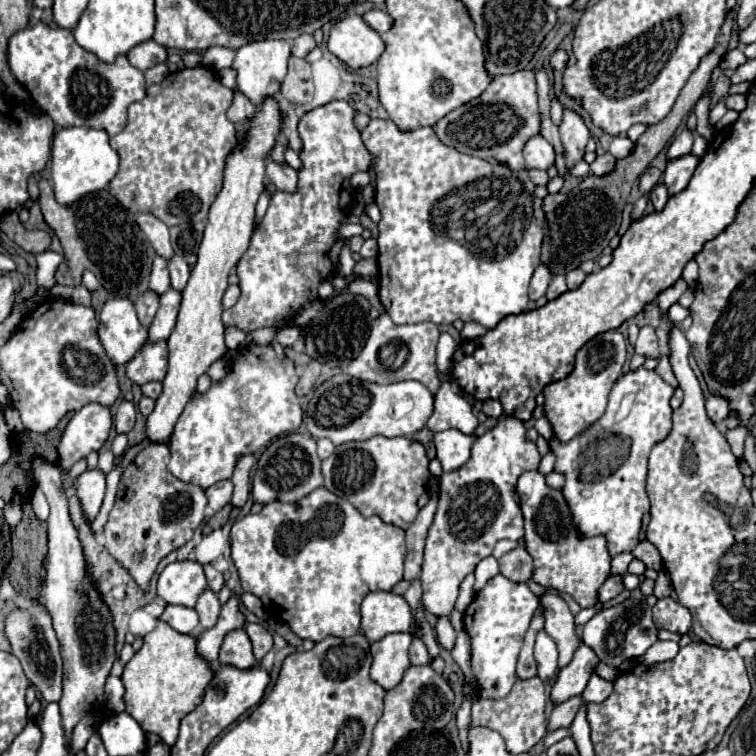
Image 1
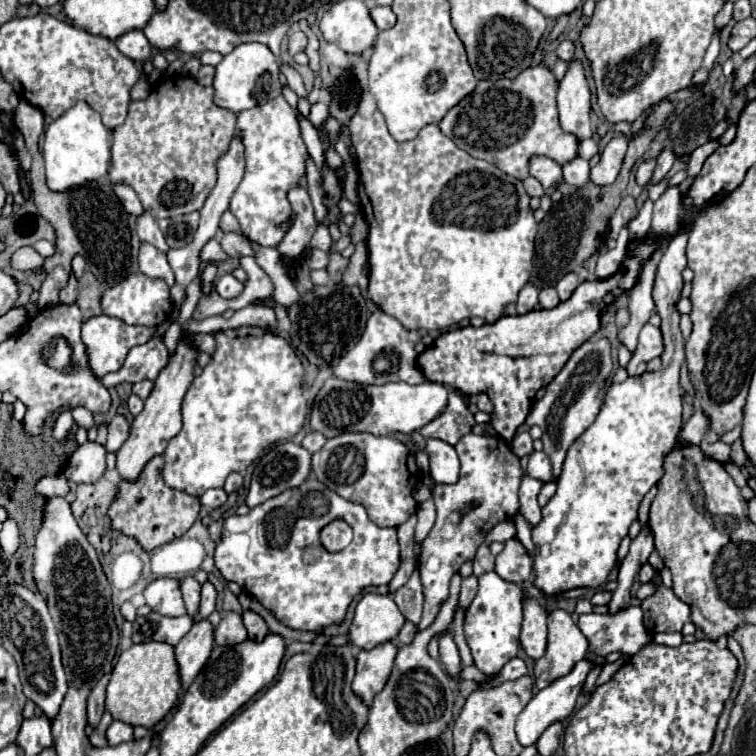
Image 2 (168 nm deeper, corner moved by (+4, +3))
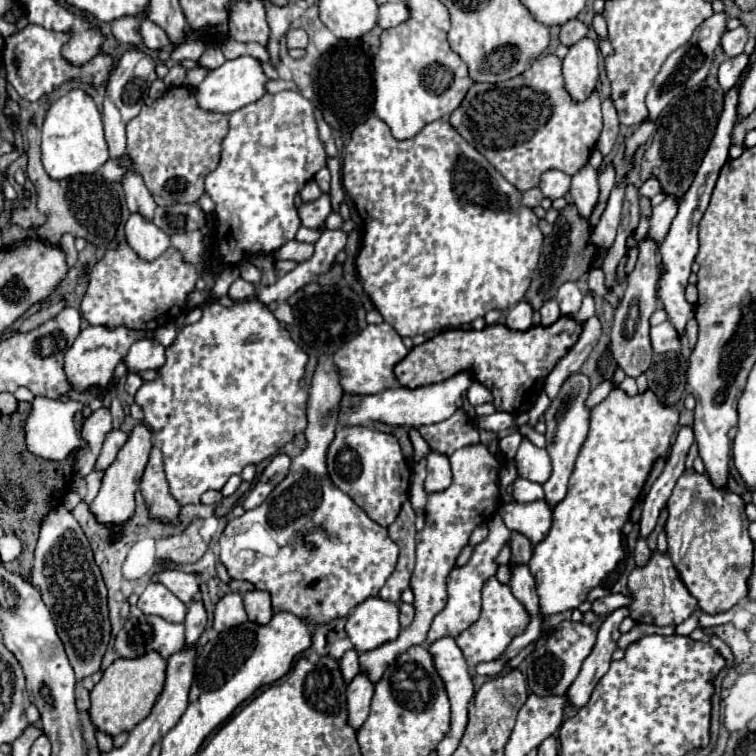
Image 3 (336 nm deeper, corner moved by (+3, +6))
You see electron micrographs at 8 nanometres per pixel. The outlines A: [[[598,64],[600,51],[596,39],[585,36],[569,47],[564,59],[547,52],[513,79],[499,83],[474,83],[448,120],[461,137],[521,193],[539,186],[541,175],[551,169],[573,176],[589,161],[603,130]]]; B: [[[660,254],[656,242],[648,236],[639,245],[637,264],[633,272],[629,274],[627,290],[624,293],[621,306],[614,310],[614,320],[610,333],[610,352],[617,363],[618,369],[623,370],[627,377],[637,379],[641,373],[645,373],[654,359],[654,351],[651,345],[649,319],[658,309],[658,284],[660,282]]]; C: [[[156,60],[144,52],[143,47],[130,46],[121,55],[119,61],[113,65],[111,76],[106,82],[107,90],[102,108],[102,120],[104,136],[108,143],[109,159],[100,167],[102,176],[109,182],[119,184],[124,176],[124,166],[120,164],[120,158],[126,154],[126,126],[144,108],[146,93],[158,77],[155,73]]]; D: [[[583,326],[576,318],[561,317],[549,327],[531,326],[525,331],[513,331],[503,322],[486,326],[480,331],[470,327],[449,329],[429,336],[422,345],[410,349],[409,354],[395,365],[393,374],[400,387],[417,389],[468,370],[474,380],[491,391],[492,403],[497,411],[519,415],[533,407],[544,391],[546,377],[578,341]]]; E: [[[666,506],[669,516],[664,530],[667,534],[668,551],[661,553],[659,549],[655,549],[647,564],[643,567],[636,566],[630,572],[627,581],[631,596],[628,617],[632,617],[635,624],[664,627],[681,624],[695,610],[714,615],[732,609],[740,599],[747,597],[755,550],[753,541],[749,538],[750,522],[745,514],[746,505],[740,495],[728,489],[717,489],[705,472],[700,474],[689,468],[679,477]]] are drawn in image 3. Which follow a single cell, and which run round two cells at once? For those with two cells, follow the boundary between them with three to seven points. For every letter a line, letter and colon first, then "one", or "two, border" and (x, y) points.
A: two, border (562, 59), (561, 73), (564, 86), (575, 100), (582, 100), (594, 89), (597, 89)
B: one
C: one
D: one
E: two, border (666, 552), (682, 582), (696, 600), (699, 609)

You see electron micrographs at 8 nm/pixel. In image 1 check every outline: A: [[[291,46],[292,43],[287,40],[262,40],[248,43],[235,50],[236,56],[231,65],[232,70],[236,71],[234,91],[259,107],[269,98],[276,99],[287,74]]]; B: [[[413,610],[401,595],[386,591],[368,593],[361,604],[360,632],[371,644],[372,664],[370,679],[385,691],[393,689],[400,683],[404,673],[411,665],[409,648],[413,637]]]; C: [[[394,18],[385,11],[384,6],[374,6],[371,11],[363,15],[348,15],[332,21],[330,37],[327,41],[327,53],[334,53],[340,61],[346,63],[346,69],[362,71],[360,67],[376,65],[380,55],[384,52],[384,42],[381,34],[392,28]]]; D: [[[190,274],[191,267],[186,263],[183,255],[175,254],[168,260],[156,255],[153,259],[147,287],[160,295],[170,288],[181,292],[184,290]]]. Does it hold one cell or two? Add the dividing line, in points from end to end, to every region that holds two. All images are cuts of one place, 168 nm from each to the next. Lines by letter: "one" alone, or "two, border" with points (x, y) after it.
A: one
B: two, border (411, 633), (409, 631), (391, 632), (371, 644)
C: two, border (363, 16), (371, 26), (380, 34)
D: two, border (167, 260), (166, 265), (171, 287)

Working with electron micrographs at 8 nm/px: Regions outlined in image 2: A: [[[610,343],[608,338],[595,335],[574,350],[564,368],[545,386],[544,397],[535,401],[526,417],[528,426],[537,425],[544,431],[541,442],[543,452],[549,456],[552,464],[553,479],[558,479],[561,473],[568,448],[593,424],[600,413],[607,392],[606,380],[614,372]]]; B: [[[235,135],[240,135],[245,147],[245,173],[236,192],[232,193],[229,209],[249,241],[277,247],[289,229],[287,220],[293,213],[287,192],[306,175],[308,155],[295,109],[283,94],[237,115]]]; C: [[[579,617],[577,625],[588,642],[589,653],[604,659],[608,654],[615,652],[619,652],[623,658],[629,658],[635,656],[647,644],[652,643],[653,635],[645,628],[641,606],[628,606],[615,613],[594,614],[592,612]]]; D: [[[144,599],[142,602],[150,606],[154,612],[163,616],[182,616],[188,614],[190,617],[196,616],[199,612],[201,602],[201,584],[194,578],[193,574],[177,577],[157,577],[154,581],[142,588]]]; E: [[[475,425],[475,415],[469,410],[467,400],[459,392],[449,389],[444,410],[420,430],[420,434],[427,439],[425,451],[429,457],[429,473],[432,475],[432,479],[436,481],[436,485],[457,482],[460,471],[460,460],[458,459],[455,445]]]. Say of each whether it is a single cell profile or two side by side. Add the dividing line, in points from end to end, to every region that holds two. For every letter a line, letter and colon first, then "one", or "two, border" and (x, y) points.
A: one
B: one
C: one
D: two, border (181, 578), (179, 589), (187, 612)
E: two, border (427, 439), (429, 437), (436, 437), (454, 445)

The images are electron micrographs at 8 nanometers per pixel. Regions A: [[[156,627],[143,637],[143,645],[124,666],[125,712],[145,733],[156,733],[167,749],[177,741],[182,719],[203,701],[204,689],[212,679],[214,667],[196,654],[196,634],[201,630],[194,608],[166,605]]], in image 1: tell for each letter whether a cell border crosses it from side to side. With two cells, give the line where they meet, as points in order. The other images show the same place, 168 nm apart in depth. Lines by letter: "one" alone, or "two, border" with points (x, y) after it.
A: two, border (157, 620), (167, 622), (180, 633), (194, 636)

